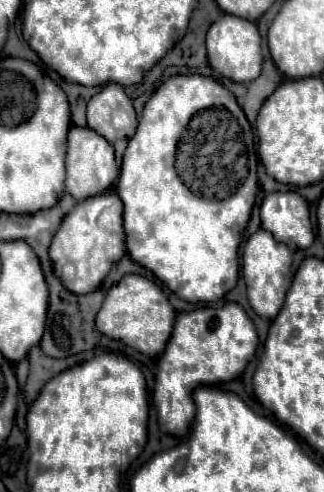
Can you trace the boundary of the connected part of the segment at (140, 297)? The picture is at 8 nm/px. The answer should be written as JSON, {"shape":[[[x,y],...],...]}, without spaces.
{"shape":[[[127,275],[117,285],[113,285],[103,301],[103,307],[97,315],[97,329],[111,339],[123,341],[125,345],[137,349],[145,355],[159,355],[165,351],[169,333],[173,331],[175,309],[171,307],[165,293],[147,277]]]}

